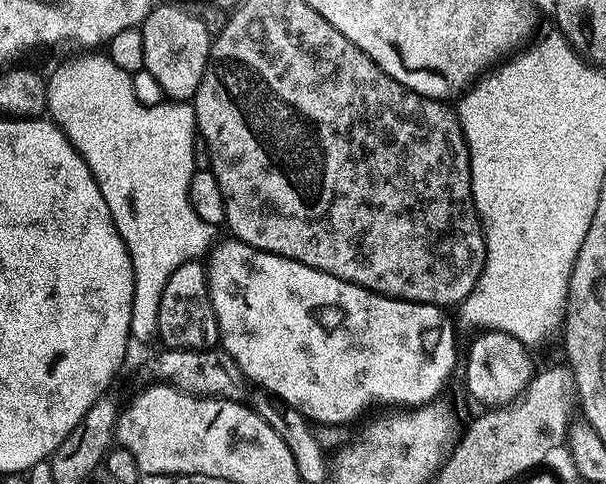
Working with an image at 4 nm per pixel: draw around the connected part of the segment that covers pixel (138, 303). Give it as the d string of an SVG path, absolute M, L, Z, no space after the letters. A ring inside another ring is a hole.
M83 52L80 58L71 58L68 62L63 62L55 71L51 78L46 79L47 84L47 114L50 121L54 122L63 131L73 144L73 148L83 157L85 164L89 164L89 172L97 180L101 188L101 196L105 196L105 204L109 204L109 212L117 224L117 232L121 232L121 240L125 240L127 251L131 253L131 263L133 264L133 276L135 277L135 287L133 288L133 312L131 313L131 337L138 342L155 342L159 337L159 297L173 272L181 268L181 264L194 262L202 259L212 247L211 237L217 234L216 227L205 224L197 212L193 212L193 204L189 204L189 180L195 175L197 163L195 163L195 142L197 146L197 127L195 125L195 107L191 102L164 101L156 106L146 106L133 96L133 84L131 75L126 74L113 60L108 58L103 52Z

